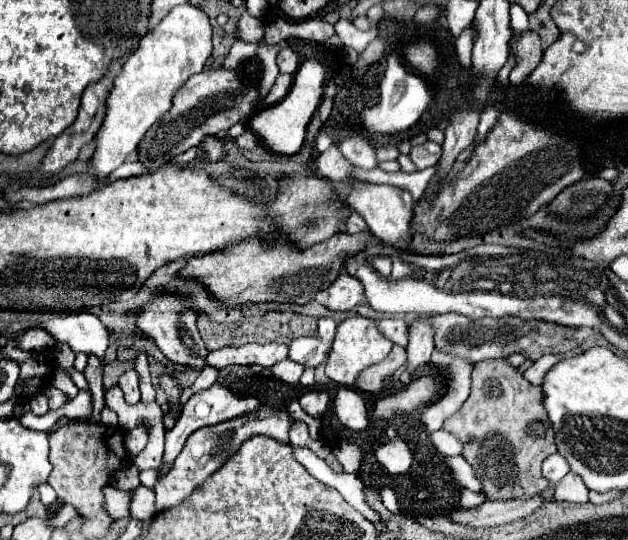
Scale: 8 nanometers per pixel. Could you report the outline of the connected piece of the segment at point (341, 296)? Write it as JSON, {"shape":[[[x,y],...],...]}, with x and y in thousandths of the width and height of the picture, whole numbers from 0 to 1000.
{"shape":[[[541,507],[519,541],[522,541],[522,552],[519,552],[516,567],[529,578],[561,574],[570,559],[580,556],[576,526],[554,507]]]}

